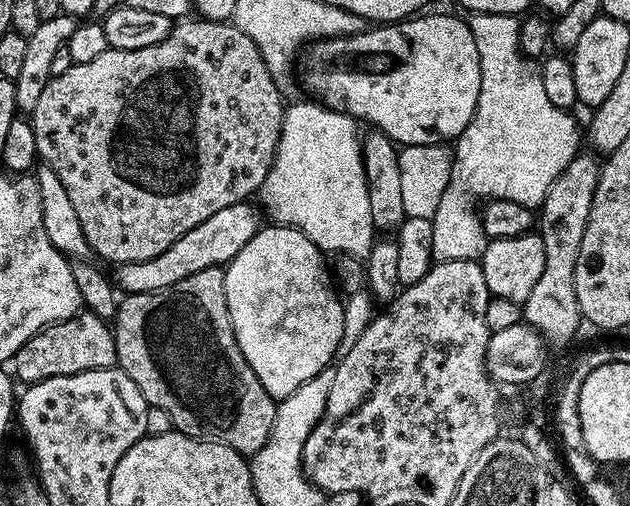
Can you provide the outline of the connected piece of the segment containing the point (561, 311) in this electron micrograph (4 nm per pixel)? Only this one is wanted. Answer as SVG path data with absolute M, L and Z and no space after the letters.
M594 154L575 155L557 181L549 185L549 193L545 193L537 211L537 234L545 245L545 269L541 269L541 278L533 285L533 293L529 293L521 306L523 319L551 345L569 342L581 324L575 288L577 253L581 253L581 237L585 237L585 225L589 225L589 209L593 205L600 166L600 160Z

